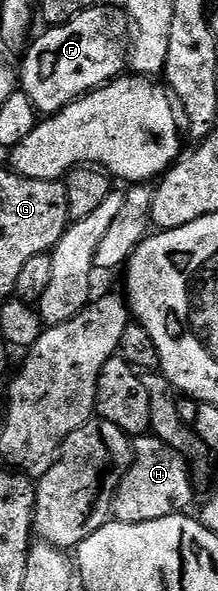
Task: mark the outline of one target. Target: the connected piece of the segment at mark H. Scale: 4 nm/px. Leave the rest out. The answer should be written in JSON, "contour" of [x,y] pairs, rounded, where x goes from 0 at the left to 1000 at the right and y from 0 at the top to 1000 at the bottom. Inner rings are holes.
{"contour":[[[716,739],[615,741],[592,792],[514,832],[514,876],[546,885],[651,885],[844,866],[844,858],[885,844],[867,797],[876,804],[849,772],[771,756],[748,745]]]}

